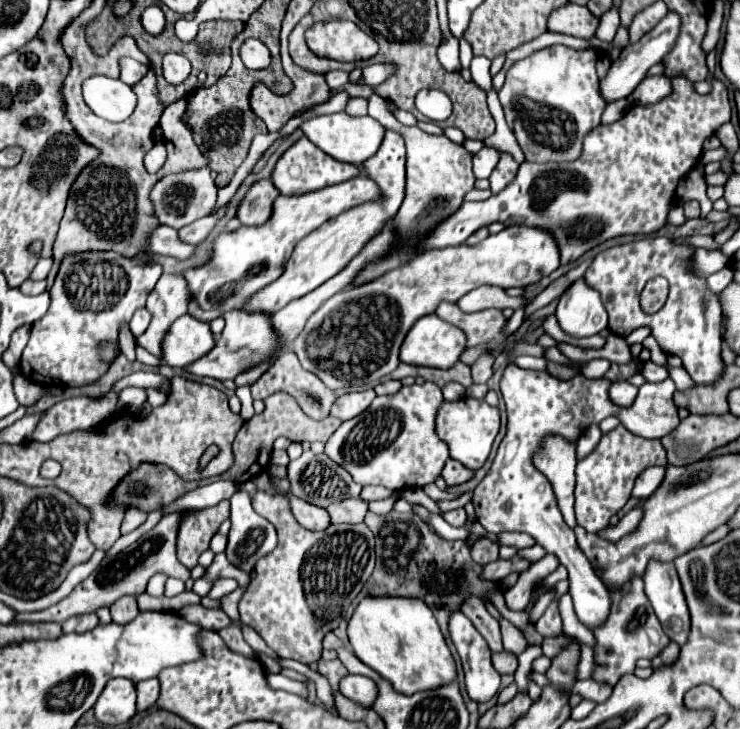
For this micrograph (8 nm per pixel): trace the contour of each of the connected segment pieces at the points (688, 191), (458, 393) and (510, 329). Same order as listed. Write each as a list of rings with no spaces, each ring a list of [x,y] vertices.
[[[694,168],[683,179],[680,180],[676,196],[681,201],[697,200],[701,206],[700,218],[705,219],[713,209],[713,202],[707,198],[706,185],[694,184],[694,177],[704,177],[703,170]]]
[[[449,382],[442,389],[446,401],[455,401],[465,396],[466,389],[457,382]]]
[[[523,308],[514,312],[514,314],[508,319],[507,324],[505,325],[505,333],[512,334],[521,326],[524,321],[524,312],[525,310],[523,310]]]

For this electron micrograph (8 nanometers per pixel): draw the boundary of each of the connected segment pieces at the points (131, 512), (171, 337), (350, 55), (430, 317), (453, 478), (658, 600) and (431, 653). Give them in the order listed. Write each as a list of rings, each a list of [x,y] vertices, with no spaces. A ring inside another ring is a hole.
[[[129,508],[127,514],[125,514],[125,520],[123,520],[123,526],[121,526],[121,532],[127,534],[135,528],[139,528],[139,524],[143,524],[147,520],[147,514],[139,508]]]
[[[183,314],[169,326],[161,340],[161,360],[167,366],[183,368],[193,360],[199,360],[209,348],[213,348],[213,344],[215,340],[209,324]]]
[[[349,20],[315,22],[309,32],[305,32],[305,40],[315,56],[341,62],[369,60],[379,50],[375,38],[361,32],[361,28]]]
[[[427,314],[421,320],[417,320],[407,332],[401,344],[399,360],[405,364],[413,364],[413,366],[451,368],[459,360],[463,350],[465,350],[465,334],[457,326],[445,324],[445,320],[441,320],[437,314]]]
[[[449,458],[449,460],[445,462],[445,468],[443,468],[441,476],[445,478],[447,486],[457,486],[457,484],[467,482],[467,480],[473,476],[473,470],[465,468],[461,462],[457,462],[457,460],[451,460],[451,458]]]
[[[649,560],[645,574],[645,594],[663,626],[663,632],[679,646],[689,634],[689,610],[673,562]]]
[[[365,596],[355,608],[347,636],[355,656],[379,672],[401,694],[415,694],[455,680],[455,660],[429,606],[419,598]]]

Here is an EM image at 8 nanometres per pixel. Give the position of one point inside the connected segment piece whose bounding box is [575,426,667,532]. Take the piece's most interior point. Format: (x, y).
(605, 478)

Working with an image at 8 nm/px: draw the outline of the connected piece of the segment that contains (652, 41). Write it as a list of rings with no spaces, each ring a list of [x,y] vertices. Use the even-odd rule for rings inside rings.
[[[669,12],[669,14],[667,14],[651,32],[647,32],[637,44],[625,46],[625,50],[621,52],[621,56],[619,56],[619,58],[613,62],[613,66],[609,68],[607,76],[599,82],[599,92],[601,92],[603,100],[605,100],[607,104],[611,104],[611,102],[615,102],[615,100],[619,100],[619,98],[627,98],[627,96],[635,90],[635,86],[645,78],[647,70],[649,70],[653,64],[661,62],[661,58],[665,56],[665,52],[669,52],[669,48],[673,48],[673,44],[675,44],[675,40],[677,40],[677,32],[679,32],[679,16],[673,14],[673,12]]]

